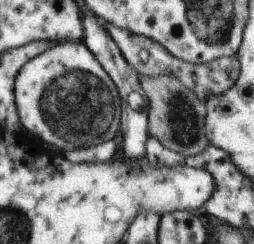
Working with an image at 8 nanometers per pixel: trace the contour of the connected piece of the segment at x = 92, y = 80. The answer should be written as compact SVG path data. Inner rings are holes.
M84 40L57 43L28 62L16 81L16 94L26 134L65 152L121 137L124 110L119 85Z

